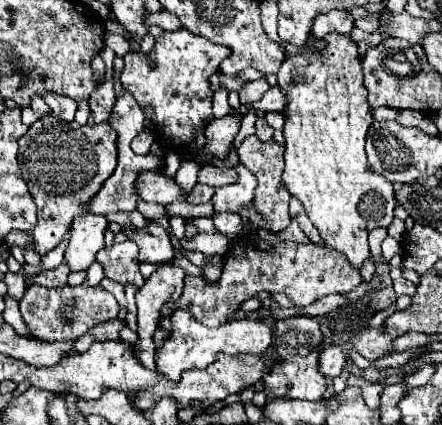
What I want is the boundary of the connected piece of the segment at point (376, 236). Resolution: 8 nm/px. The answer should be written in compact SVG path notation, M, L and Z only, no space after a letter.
M374 228L374 230L370 232L370 250L372 250L372 258L376 258L376 260L382 258L380 244L382 244L382 240L384 240L386 234L388 234L386 228Z

